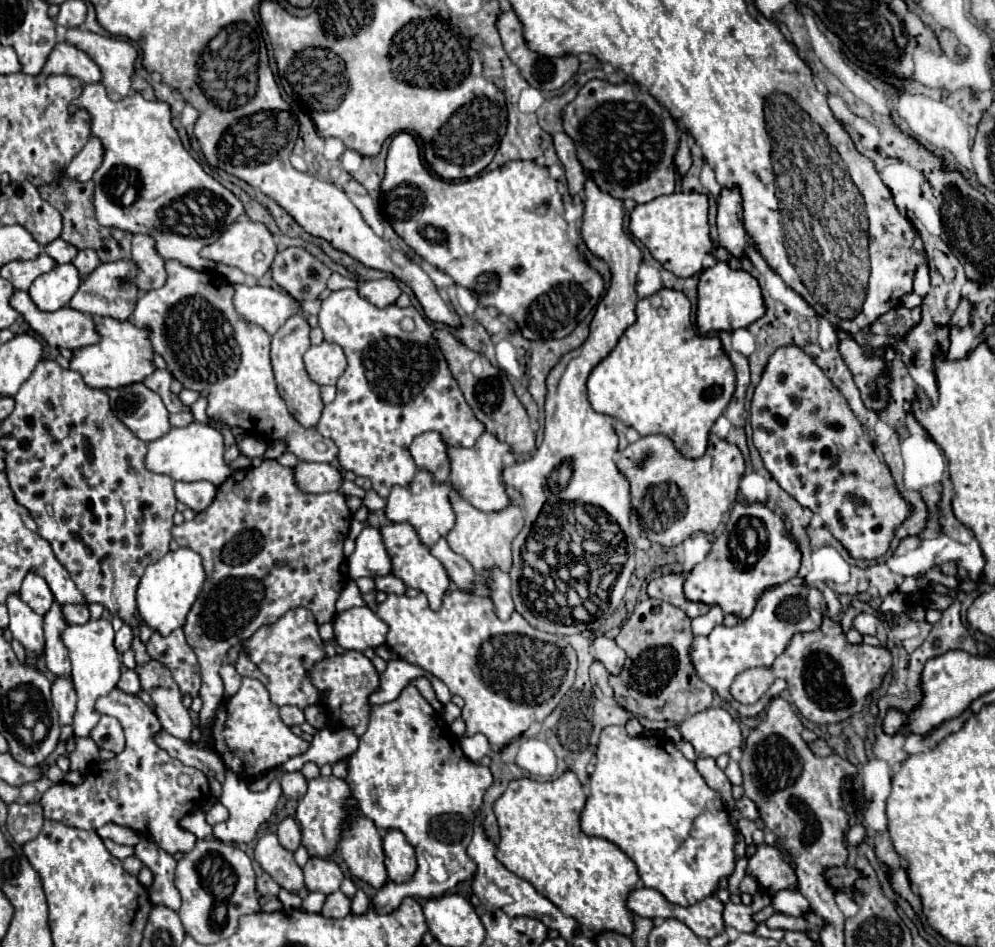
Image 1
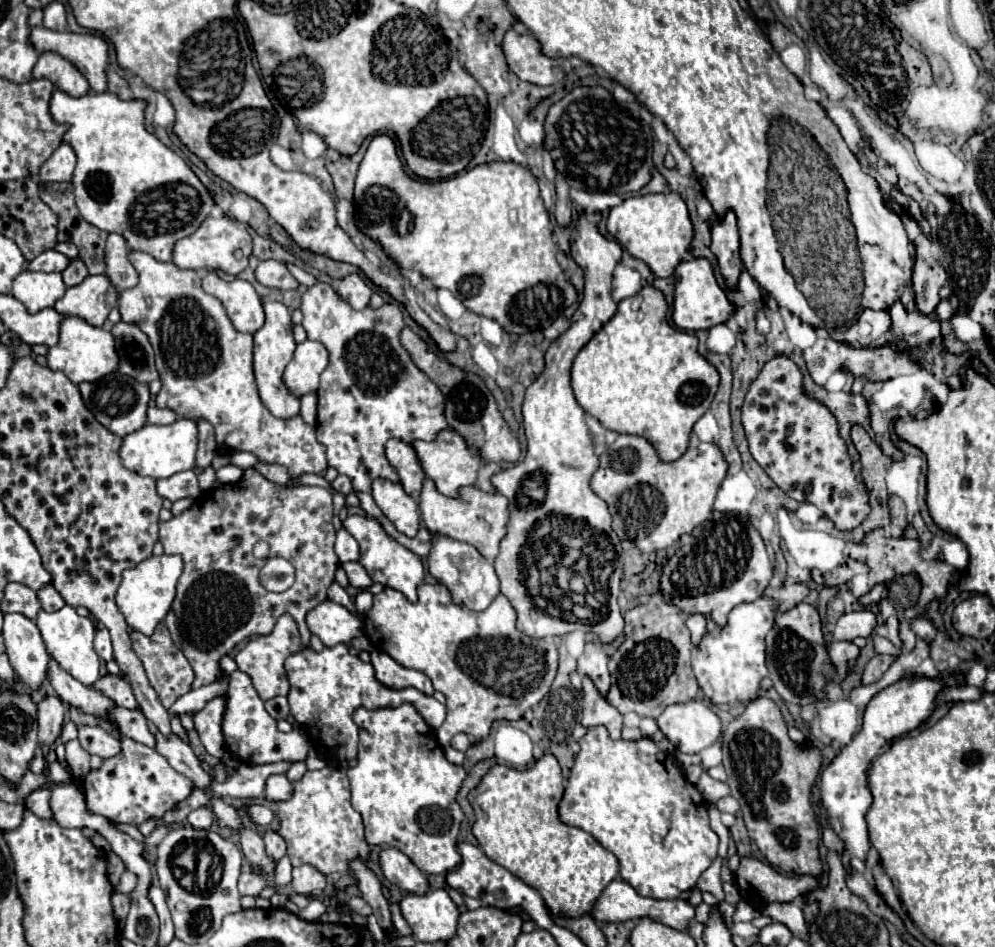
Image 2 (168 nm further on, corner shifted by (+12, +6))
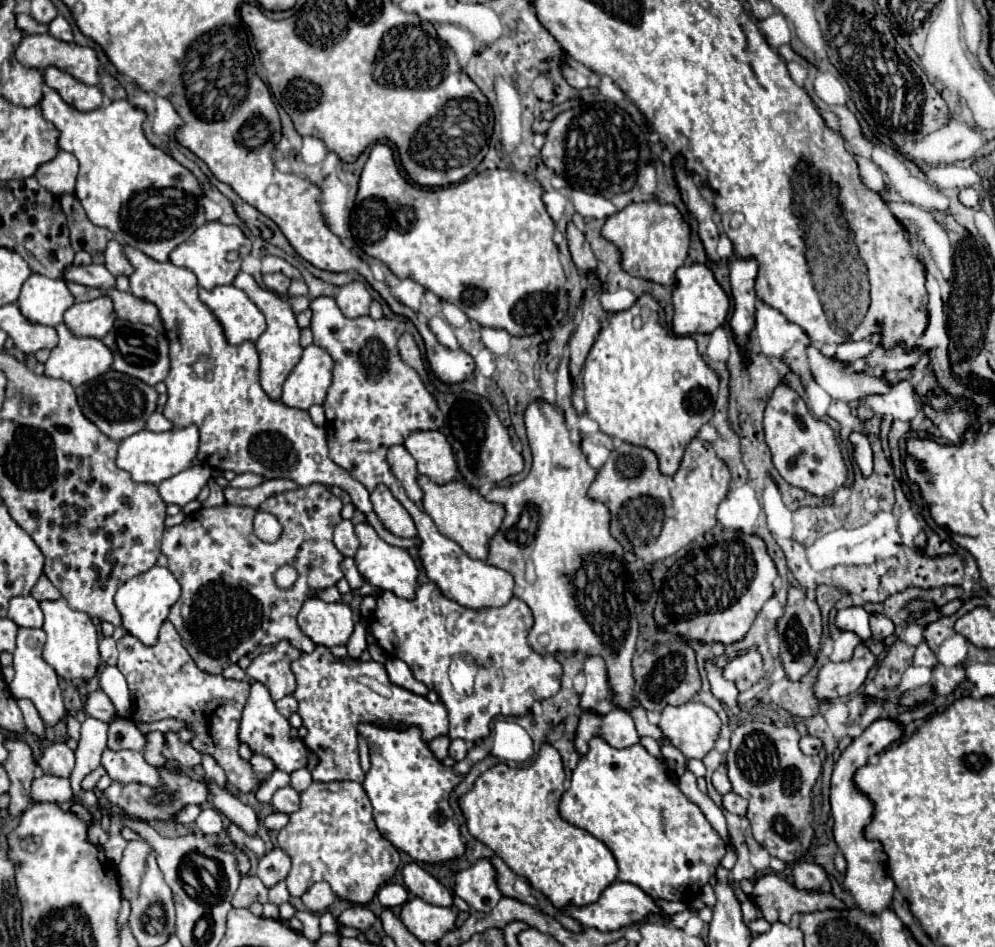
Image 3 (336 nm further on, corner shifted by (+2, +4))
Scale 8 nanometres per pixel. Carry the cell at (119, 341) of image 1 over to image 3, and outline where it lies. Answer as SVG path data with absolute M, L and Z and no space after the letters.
M62 322L56 326L56 332L60 336L58 346L50 352L50 358L46 360L44 374L50 378L62 378L74 386L80 386L88 380L94 380L96 376L102 376L112 368L112 352L108 352L108 346L102 340L96 338L80 338L74 336L68 326Z

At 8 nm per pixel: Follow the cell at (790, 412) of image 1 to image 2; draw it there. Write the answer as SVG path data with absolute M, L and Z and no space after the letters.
M772 358L762 368L760 376L752 382L746 394L742 406L742 424L754 460L790 498L818 506L836 524L838 530L852 530L866 518L866 514L870 512L868 494L862 482L858 482L858 474L854 474L852 470L852 458L838 434L836 418L826 406L806 396L806 392L802 390L802 374L790 358Z

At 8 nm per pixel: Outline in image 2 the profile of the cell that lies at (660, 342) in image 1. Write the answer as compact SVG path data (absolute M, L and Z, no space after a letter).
M644 286L636 296L618 302L618 312L574 358L572 390L584 412L596 418L604 428L618 434L642 436L656 448L662 462L674 462L686 452L694 422L710 408L720 376L716 368L698 354L698 338L668 324L666 310L668 304L654 286Z

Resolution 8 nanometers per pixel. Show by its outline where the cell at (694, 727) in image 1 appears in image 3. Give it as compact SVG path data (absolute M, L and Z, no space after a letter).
M688 702L664 708L658 726L686 758L702 760L714 748L722 722L710 706Z

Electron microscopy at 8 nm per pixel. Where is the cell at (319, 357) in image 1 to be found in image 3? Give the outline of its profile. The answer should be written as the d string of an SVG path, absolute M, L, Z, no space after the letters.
M312 344L304 350L300 362L288 374L284 382L282 402L292 408L308 410L314 404L322 404L326 390L332 382L332 358L324 348Z

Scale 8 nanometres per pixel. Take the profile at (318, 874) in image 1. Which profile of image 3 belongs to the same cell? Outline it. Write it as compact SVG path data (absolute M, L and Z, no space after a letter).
M316 882L312 884L312 888L308 888L308 892L302 894L302 902L306 904L306 908L310 912L324 912L332 902L334 902L334 892L330 888L328 882Z

